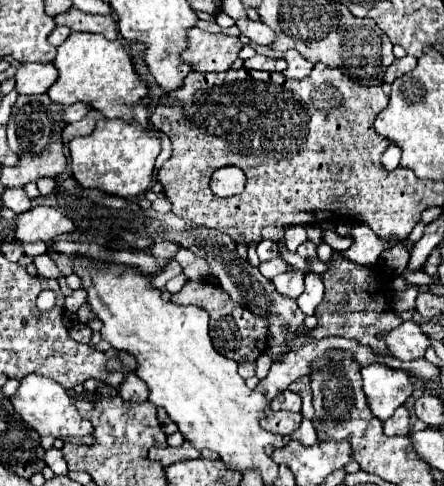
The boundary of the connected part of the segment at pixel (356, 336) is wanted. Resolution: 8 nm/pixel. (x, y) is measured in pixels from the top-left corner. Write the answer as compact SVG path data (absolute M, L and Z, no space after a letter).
M334 254L334 258L328 262L328 272L322 276L326 294L320 306L316 308L318 326L310 332L314 338L326 338L326 336L342 336L348 340L356 340L360 344L368 344L380 354L386 352L386 344L376 338L378 332L392 330L394 326L402 324L402 318L394 314L394 298L390 288L390 274L384 274L386 270L382 264L376 266L360 266L354 264L340 254Z

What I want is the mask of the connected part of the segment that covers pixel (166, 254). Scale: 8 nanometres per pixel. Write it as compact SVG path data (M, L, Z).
M164 240L164 242L158 242L150 248L150 254L158 260L166 260L166 258L174 258L174 254L178 252L178 244L176 242L170 242L170 240Z

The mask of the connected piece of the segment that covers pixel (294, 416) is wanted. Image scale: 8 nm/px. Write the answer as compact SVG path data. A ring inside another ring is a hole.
M270 412L268 418L262 420L262 426L274 434L288 436L300 426L300 422L302 422L300 412Z

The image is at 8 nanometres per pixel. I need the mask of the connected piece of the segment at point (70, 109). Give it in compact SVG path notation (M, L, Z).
M72 104L72 106L66 106L66 108L62 110L62 122L66 122L66 124L78 122L78 120L82 120L82 118L86 116L88 110L90 110L90 108L84 106L84 104Z

